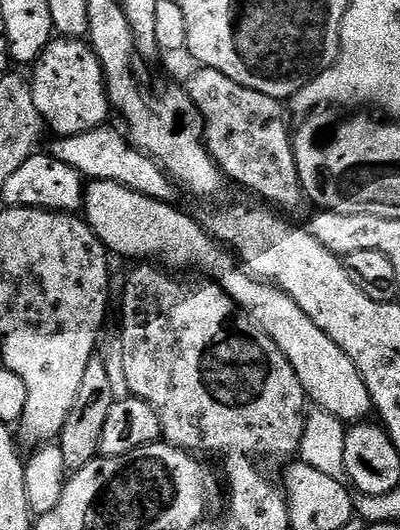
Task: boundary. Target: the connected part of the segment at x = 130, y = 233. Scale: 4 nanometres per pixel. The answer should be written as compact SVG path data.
M91 179L85 184L82 196L82 211L86 224L106 246L107 252L115 256L123 255L126 259L138 259L134 261L157 261L166 269L195 267L198 270L195 272L221 285L226 296L237 305L239 311L248 315L259 329L268 333L272 341L276 341L284 357L288 357L292 369L296 369L296 377L300 377L300 385L304 385L307 400L317 410L332 413L347 425L363 422L369 416L366 414L371 414L372 411L370 394L364 385L364 377L360 377L348 353L344 353L344 349L340 349L340 345L336 345L336 341L332 341L332 337L328 337L328 333L324 333L324 329L320 329L320 325L316 325L316 321L312 321L312 317L308 317L308 313L304 313L304 309L300 309L300 305L296 305L292 297L288 297L288 293L284 293L273 283L267 283L251 275L229 250L224 249L223 244L210 238L209 231L199 220L197 223L192 216L185 215L180 208L174 206L173 202L161 203L152 197L144 197L144 193L136 193L124 185L116 185L116 181Z

